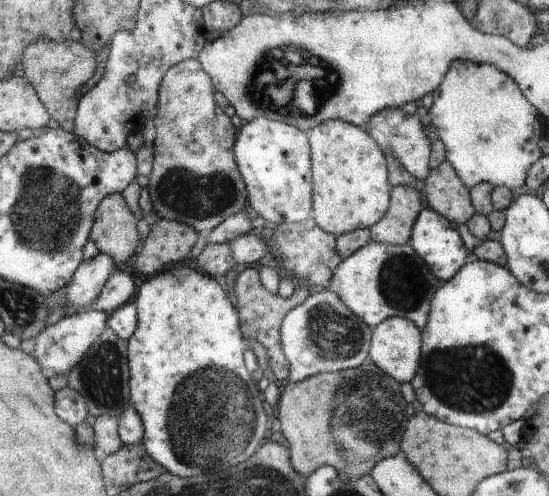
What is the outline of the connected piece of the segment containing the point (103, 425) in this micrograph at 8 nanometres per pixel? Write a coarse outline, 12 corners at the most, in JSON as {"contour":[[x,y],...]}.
{"contour":[[97,418],[95,448],[100,461],[123,449],[120,418]]}

